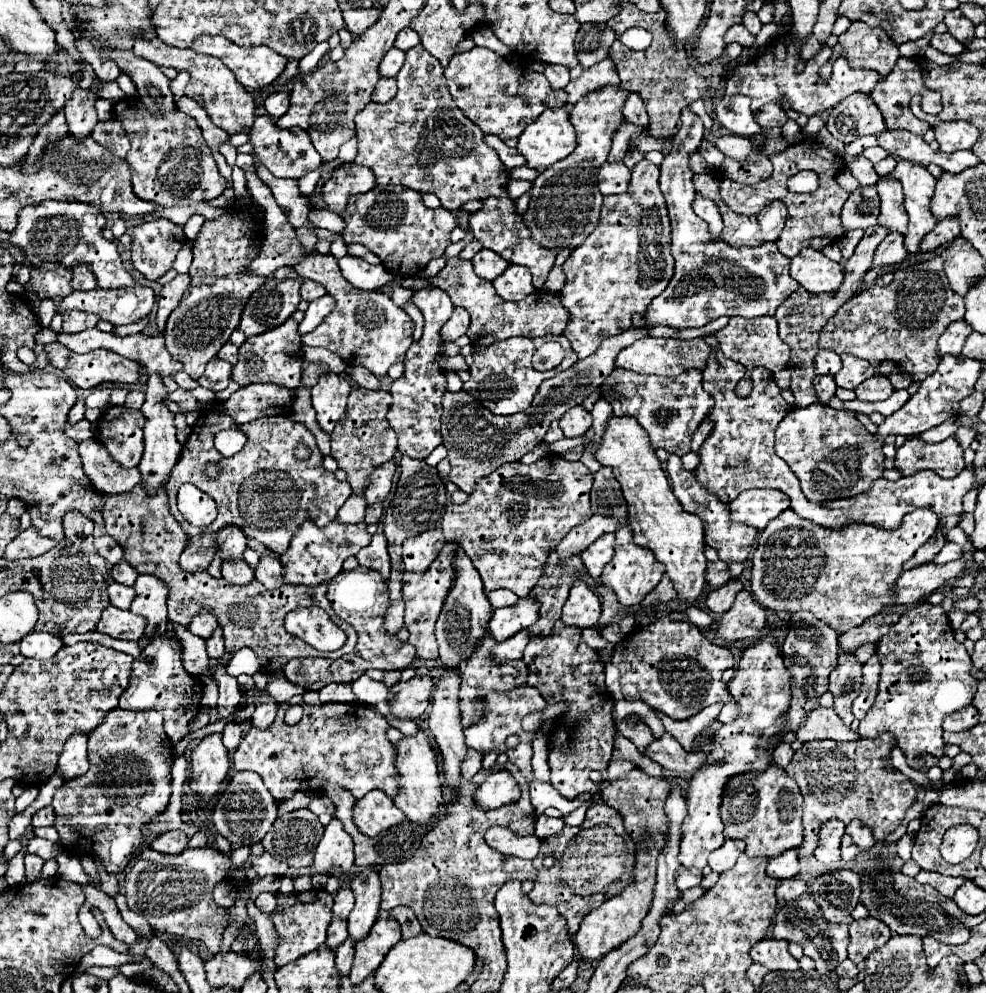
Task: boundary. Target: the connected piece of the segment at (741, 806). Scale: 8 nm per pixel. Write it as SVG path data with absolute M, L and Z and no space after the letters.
M774 762L764 772L736 774L726 782L720 818L724 822L724 836L744 840L748 856L778 856L784 850L796 848L802 842L802 794L798 790L798 784L786 774L786 770L782 770Z

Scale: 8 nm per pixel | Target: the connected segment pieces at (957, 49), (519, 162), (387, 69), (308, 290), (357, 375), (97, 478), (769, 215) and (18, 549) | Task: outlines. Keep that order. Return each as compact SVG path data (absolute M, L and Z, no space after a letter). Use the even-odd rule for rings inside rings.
M934 34L932 40L930 40L930 44L936 50L940 50L944 54L950 54L950 56L958 56L964 50L964 46L956 38L952 38L950 34Z
M486 134L486 136L484 136L484 142L486 142L490 148L494 148L494 150L498 152L498 156L500 156L500 160L502 160L502 164L504 164L506 168L524 166L524 158L522 158L514 148L506 146L500 138L494 138L494 136Z
M392 48L390 52L386 52L386 56L382 58L378 70L380 70L380 76L386 76L386 78L392 78L398 74L398 70L402 68L404 64L404 58L406 58L406 52L398 50L398 48Z
M304 280L302 286L300 286L300 296L302 296L304 300L308 300L308 302L320 298L322 294L326 294L324 286L320 286L320 284L314 282L314 280Z
M348 366L346 372L354 378L354 382L360 388L368 388L368 390L378 390L380 388L380 380L370 370L366 370L364 366L352 366L352 368Z
M94 438L80 442L80 456L84 470L90 474L96 490L104 490L106 494L122 494L140 482L138 468L122 470L108 450Z
M780 200L770 202L756 216L744 216L722 208L724 230L720 238L730 246L760 246L778 240L786 222L786 204Z
M28 528L24 532L20 532L14 542L10 542L5 549L6 558L10 560L18 560L18 558L34 558L34 556L40 556L44 554L46 550L54 548L56 542L54 540L48 540L48 538L42 538L38 534L34 534L34 528Z

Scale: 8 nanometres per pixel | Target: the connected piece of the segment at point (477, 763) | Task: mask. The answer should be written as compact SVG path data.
M468 750L464 762L462 762L462 770L476 770L476 774L482 768L482 754L478 754L476 750Z

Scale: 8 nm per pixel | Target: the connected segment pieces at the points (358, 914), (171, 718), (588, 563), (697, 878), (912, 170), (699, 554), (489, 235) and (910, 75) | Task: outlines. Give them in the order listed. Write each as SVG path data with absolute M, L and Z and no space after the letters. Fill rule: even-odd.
M374 868L362 870L352 880L352 890L356 896L354 910L348 916L348 934L354 944L364 940L374 926L380 910L380 880Z
M168 634L152 640L142 650L142 656L132 662L130 684L120 696L120 708L124 710L158 710L164 714L164 730L172 742L178 742L188 734L188 722L198 714L202 698L202 682L186 674L182 658L178 654L178 642Z
M604 534L604 536L600 536L596 542L592 542L592 544L580 554L580 558L582 558L588 574L590 574L594 580L600 578L604 566L612 560L612 556L614 556L614 534Z
M696 868L678 870L678 890L680 892L694 888L694 886L700 886L700 882L702 882L702 872L700 870L696 870Z
M898 160L890 176L898 178L904 186L904 206L910 218L906 232L906 250L916 252L924 236L934 230L938 222L930 210L936 178L924 166L906 160Z
M610 416L604 426L604 436L598 444L594 440L586 442L586 436L578 438L562 438L550 444L554 454L564 454L570 448L584 444L584 448L596 446L594 458L614 470L616 480L622 486L622 494L628 502L628 524L634 530L634 542L638 546L650 548L658 562L666 566L668 578L674 582L674 590L678 592L680 602L694 602L702 596L706 582L706 556L704 556L704 530L702 520L686 512L682 504L674 498L670 482L656 458L656 452L650 444L650 438L642 426L630 416Z
M504 194L502 198L486 198L484 206L474 212L470 216L470 230L474 234L476 240L480 240L480 244L488 250L494 250L496 254L500 254L504 260L512 262L512 264L522 264L532 272L532 284L540 290L542 284L546 282L548 272L554 266L554 258L556 254L538 246L536 242L532 242L530 232L526 230L522 218L514 212L514 202L508 198L508 194Z
M900 56L898 62L896 62L896 66L892 68L892 72L890 72L886 78L882 78L882 80L874 86L874 90L870 92L870 96L872 96L872 100L876 102L876 106L880 108L880 112L884 114L886 126L888 126L890 130L898 130L898 128L900 128L900 130L908 130L908 132L912 132L912 134L924 136L924 132L930 128L930 124L928 124L926 120L916 118L916 116L912 114L912 110L910 110L910 100L912 100L912 96L924 94L924 92L926 92L926 86L924 86L924 78L922 78L922 70L920 70L918 62L916 62L914 58L904 58L904 56Z

